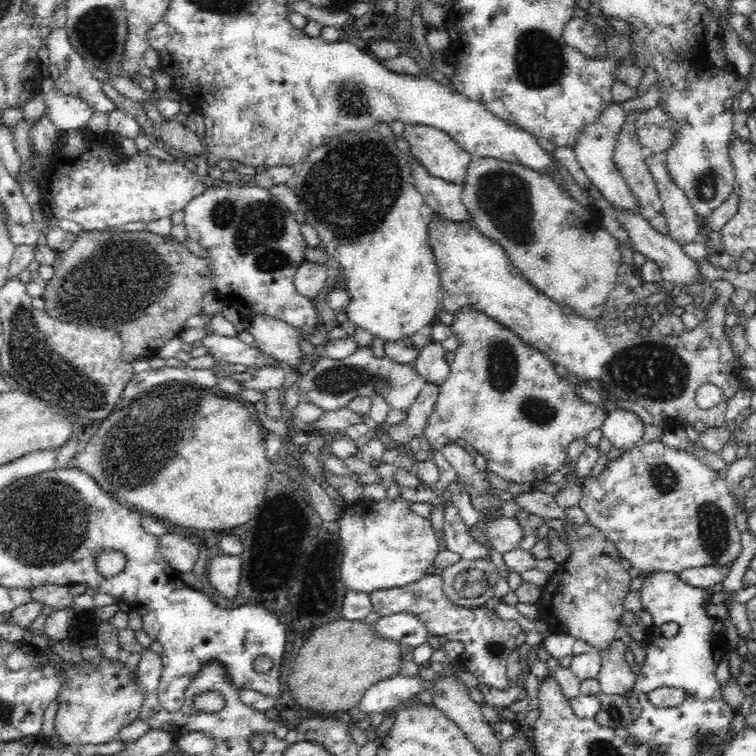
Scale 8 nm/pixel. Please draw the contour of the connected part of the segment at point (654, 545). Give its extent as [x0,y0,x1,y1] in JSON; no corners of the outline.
[579,440,742,576]

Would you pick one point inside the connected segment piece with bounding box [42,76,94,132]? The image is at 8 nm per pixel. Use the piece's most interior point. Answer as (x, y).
(66, 111)

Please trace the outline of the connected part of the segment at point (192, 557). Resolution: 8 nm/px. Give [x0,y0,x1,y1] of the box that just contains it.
[155,532,200,574]

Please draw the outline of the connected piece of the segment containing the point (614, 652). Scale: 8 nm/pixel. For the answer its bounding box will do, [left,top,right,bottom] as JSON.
[597,638,637,696]

